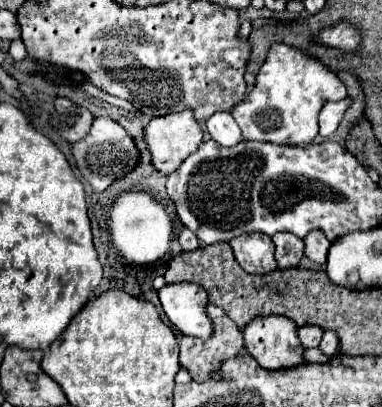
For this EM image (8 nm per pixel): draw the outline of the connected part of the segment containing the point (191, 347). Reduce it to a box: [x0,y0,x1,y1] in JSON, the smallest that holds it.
[180,303,246,383]

